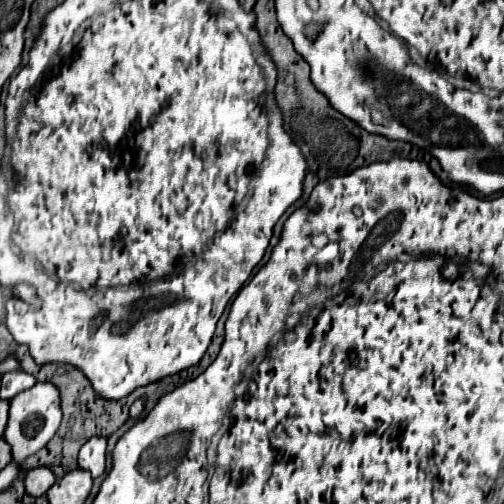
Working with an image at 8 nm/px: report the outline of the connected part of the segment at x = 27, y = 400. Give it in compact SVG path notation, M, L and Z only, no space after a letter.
M42 381L42 383L36 383L32 389L18 393L10 401L10 419L4 433L4 439L12 447L14 461L20 463L32 453L40 451L56 435L60 421L62 421L62 409L60 409L60 391L56 385L52 385L50 381Z

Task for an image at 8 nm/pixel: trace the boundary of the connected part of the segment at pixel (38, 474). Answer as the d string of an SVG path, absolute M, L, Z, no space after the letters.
M48 467L30 469L28 475L26 475L26 479L24 479L26 493L30 493L30 495L34 495L34 497L44 495L54 483L56 483L56 475L54 475Z

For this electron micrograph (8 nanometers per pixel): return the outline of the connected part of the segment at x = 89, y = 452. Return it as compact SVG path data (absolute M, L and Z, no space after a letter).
M90 437L90 441L86 441L80 449L78 467L88 471L94 479L106 471L106 445L106 437Z

